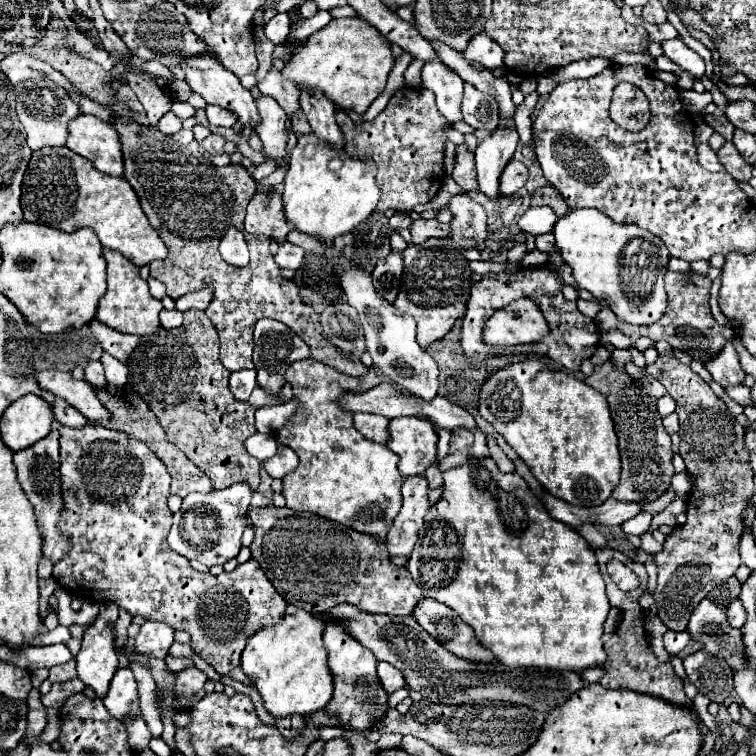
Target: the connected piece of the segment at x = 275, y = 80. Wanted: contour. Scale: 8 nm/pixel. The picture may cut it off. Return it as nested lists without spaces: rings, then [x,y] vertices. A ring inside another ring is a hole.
[[[272,67],[268,71],[268,75],[258,83],[258,89],[260,89],[260,93],[264,93],[264,91],[266,91],[266,95],[270,93],[288,115],[300,111],[300,103],[298,103],[300,91],[298,91],[298,87],[296,87],[294,81],[284,79],[280,75],[280,69]]]

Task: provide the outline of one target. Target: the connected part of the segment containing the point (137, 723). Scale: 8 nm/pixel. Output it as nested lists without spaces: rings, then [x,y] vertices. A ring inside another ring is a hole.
[[[134,719],[130,723],[126,723],[126,729],[128,729],[128,737],[130,737],[130,745],[132,749],[136,751],[144,751],[148,749],[148,743],[150,743],[150,731],[144,723],[144,719]]]

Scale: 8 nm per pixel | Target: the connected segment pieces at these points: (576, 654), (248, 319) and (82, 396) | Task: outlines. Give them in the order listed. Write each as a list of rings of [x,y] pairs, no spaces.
[[[492,457],[468,459],[442,477],[444,493],[424,517],[416,549],[406,563],[416,585],[454,609],[474,629],[480,643],[506,667],[584,671],[606,661],[602,627],[610,603],[594,549],[578,531],[556,521],[530,493],[526,481],[518,473],[502,473]]]
[[[116,115],[112,119],[112,127],[116,129],[122,145],[124,179],[136,191],[148,221],[170,251],[164,261],[150,263],[150,275],[166,285],[166,295],[174,301],[192,289],[202,289],[204,285],[214,287],[214,299],[206,307],[206,315],[218,331],[220,361],[228,371],[254,367],[253,331],[256,321],[262,317],[282,321],[296,331],[296,335],[308,343],[316,361],[330,365],[344,375],[360,377],[368,371],[360,359],[334,349],[324,335],[318,335],[320,321],[316,311],[302,303],[294,281],[280,275],[280,269],[268,251],[268,237],[246,235],[246,243],[250,247],[250,263],[246,267],[234,267],[222,259],[218,251],[218,231],[226,231],[228,227],[244,229],[242,221],[246,205],[256,191],[256,181],[242,165],[216,167],[206,157],[200,157],[194,145],[182,147],[156,127],[140,125],[128,117]]]
[[[38,371],[34,377],[40,389],[68,401],[68,405],[78,409],[88,421],[108,419],[108,411],[104,405],[100,405],[94,387],[90,387],[86,381],[76,381],[70,373],[62,371]]]

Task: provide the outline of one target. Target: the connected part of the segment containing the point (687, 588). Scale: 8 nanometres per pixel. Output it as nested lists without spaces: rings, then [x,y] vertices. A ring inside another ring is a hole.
[[[660,355],[652,365],[646,365],[646,371],[656,377],[676,401],[676,413],[680,417],[678,433],[682,437],[680,455],[692,479],[686,523],[676,525],[674,533],[666,537],[664,551],[654,555],[658,567],[658,585],[654,589],[658,617],[670,631],[686,631],[694,607],[742,565],[738,553],[742,535],[740,513],[746,507],[746,499],[752,497],[754,473],[748,465],[748,451],[744,449],[744,427],[736,423],[708,383],[674,355]],[[722,481],[734,483],[736,491],[722,491]]]

